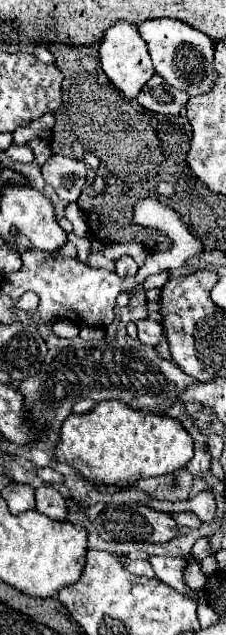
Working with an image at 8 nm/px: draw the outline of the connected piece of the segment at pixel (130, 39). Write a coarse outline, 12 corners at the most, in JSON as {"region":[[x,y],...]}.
{"region":[[114,23],[100,41],[110,81],[136,97],[154,75],[138,27]]}

